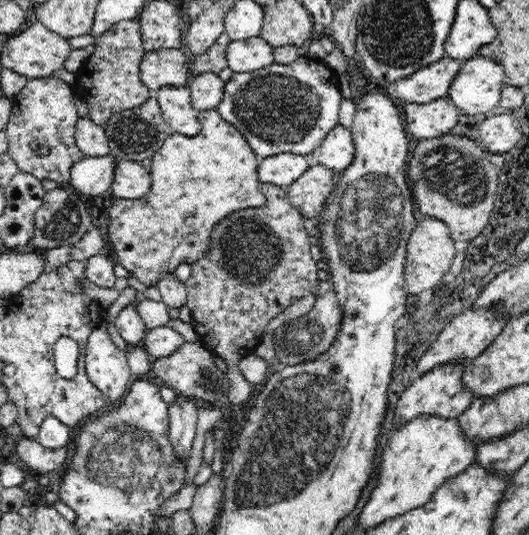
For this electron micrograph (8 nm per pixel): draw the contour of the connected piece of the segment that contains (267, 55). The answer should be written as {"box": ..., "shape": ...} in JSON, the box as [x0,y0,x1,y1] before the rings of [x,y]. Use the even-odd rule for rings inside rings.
{"box":[226,36,275,73],"shape":[[[260,36],[231,41],[226,48],[228,67],[234,73],[245,73],[275,64],[274,46]]]}

